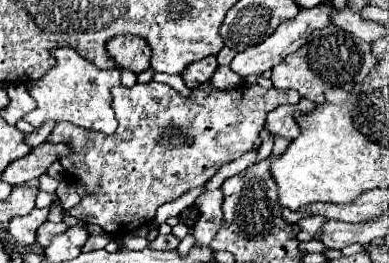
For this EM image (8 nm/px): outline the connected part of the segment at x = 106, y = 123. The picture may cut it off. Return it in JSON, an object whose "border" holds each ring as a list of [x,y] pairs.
{"border":[[[59,47],[53,51],[57,65],[37,81],[37,85],[29,91],[29,95],[37,101],[37,107],[25,115],[25,121],[33,127],[41,127],[45,121],[69,121],[83,129],[95,129],[105,135],[113,135],[117,129],[117,119],[111,109],[111,93],[109,89],[121,81],[119,69],[97,69],[93,63],[83,59],[71,47]]]}

